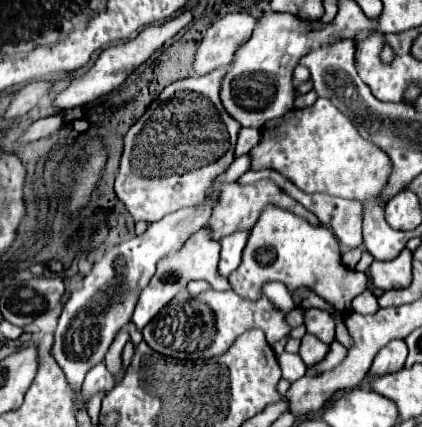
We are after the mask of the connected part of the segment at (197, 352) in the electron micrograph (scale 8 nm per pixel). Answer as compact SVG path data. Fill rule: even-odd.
M181 290L167 306L141 330L143 340L165 356L181 358L181 360L199 360L219 356L229 350L237 336L241 336L249 328L261 328L269 346L273 346L283 336L289 336L291 326L287 324L287 314L271 304L267 296L261 296L257 302L241 298L233 290L215 292L207 290L199 296L191 296L187 290Z

